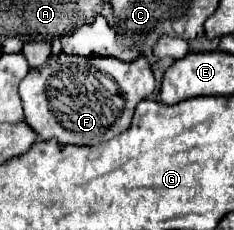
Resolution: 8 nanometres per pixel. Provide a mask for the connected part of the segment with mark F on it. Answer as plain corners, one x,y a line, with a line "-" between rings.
54,56
32,70
20,84
26,124
40,140
56,140
60,146
94,146
130,128
134,108
156,88
146,58
130,64
114,58

